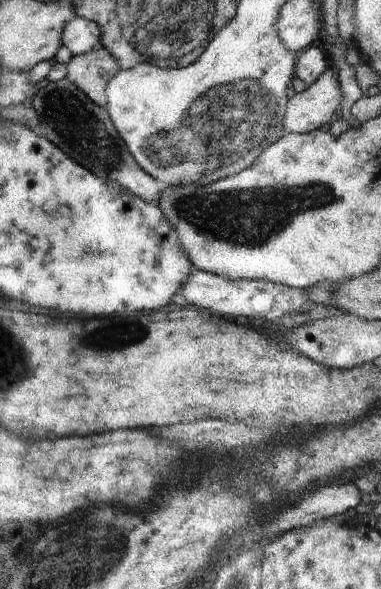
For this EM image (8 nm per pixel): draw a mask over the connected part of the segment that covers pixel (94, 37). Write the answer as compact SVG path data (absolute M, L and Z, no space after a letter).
M75 16L64 27L63 45L73 55L83 55L102 47L101 28L97 22Z

